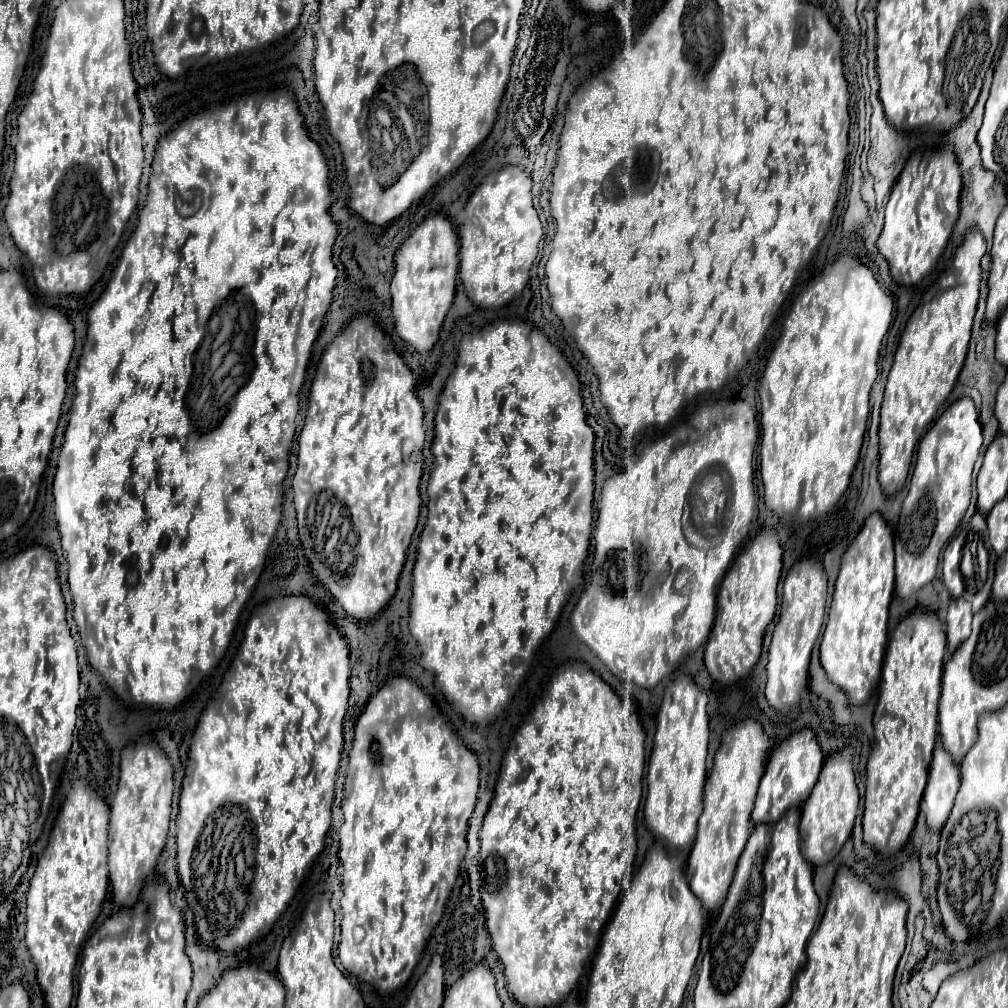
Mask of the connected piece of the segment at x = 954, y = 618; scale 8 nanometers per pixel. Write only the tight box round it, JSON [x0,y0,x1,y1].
[947,599,971,655]

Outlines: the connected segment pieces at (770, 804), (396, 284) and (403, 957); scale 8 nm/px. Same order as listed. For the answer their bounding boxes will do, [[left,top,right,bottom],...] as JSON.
[[751,729,823,823],[391,215,459,351],[339,677,479,993]]

